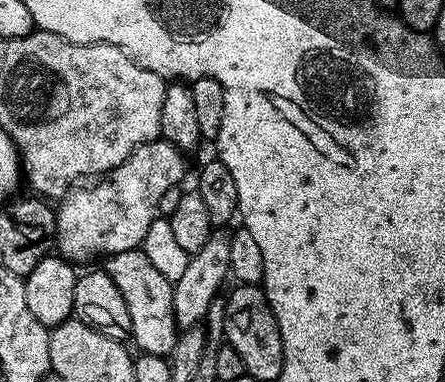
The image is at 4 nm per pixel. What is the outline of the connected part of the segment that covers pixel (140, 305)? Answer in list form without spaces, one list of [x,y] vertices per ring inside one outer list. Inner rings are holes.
[[[140,248],[116,252],[109,255],[105,262],[106,274],[112,276],[112,284],[120,288],[120,296],[124,296],[124,304],[128,304],[128,317],[132,320],[132,342],[139,346],[137,349],[141,353],[169,356],[173,352],[173,346],[177,344],[180,333],[172,312],[174,283],[160,276],[160,271],[148,261],[148,256],[144,256]]]

